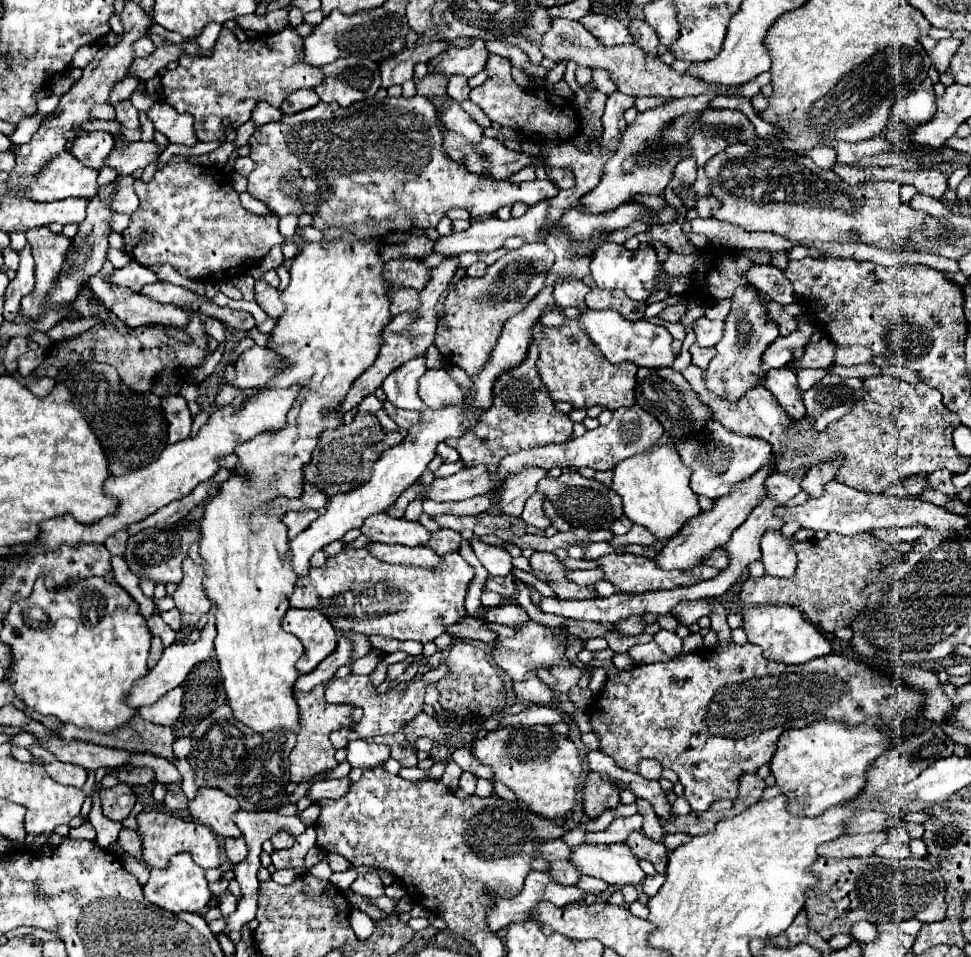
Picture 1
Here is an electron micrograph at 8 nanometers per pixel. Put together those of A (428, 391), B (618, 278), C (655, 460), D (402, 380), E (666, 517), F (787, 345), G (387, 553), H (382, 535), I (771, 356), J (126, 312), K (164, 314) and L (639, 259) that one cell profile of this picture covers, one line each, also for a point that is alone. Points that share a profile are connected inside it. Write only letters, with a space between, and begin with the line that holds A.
A
B L
C E
D
F I
G
H
J K

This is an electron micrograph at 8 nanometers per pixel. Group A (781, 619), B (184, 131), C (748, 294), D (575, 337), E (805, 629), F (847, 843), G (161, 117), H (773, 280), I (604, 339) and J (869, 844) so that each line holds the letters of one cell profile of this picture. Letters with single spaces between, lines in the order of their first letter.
A E
B G
C
D
F J
H
I

